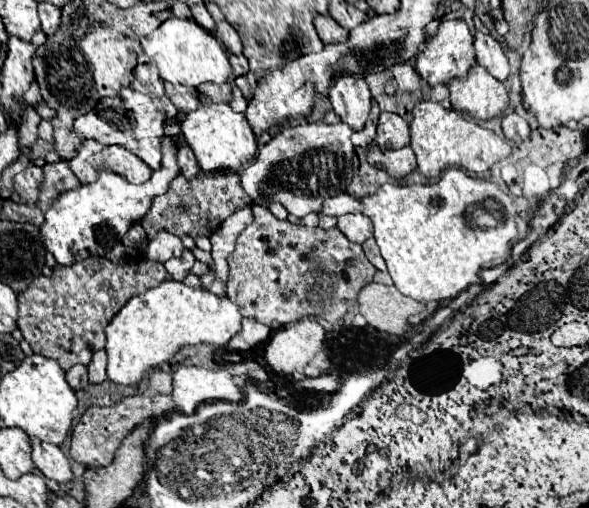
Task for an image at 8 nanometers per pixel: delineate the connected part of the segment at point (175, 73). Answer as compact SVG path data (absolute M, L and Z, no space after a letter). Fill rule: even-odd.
M169 18L155 32L141 38L141 46L143 52L157 64L159 76L171 84L199 86L203 82L223 84L233 80L225 46L209 30L199 26L195 20Z

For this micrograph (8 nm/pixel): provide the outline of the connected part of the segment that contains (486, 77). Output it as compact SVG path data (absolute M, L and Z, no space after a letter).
M473 66L465 80L453 78L449 82L449 92L455 110L469 112L479 120L501 116L509 104L505 86L483 70L483 66Z

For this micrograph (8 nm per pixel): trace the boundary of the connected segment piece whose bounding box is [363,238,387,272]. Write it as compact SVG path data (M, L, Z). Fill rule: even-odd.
M369 238L367 242L363 242L363 250L365 250L365 256L367 256L367 260L377 268L377 270L387 270L385 268L385 260L381 258L381 254L379 254L379 246L377 246L377 242L375 242L375 238Z

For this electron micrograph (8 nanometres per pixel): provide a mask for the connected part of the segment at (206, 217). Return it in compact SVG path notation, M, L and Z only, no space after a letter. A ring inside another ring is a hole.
M201 170L195 178L191 178L191 182L187 182L187 178L179 174L171 182L165 194L153 198L151 210L141 218L141 226L145 228L147 238L143 240L141 246L137 246L137 252L143 252L147 248L147 242L151 242L157 236L159 228L177 236L183 236L183 234L189 234L193 238L201 234L211 236L225 222L225 218L229 218L233 212L249 204L251 204L251 198L247 198L247 192L239 182L237 172L217 170L215 174L203 174Z

